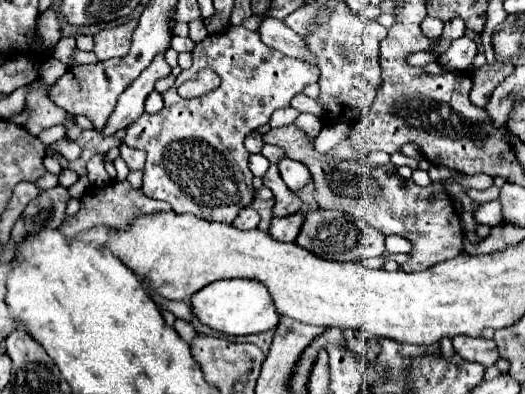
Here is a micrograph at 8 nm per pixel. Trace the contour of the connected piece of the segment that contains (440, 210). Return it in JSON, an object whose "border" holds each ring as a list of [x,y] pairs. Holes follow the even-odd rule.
{"border":[[[290,124],[284,128],[272,128],[264,134],[264,144],[272,144],[284,150],[292,160],[302,162],[314,180],[314,198],[322,210],[342,210],[354,218],[366,220],[370,226],[380,230],[384,236],[398,234],[412,242],[410,260],[400,264],[404,272],[426,270],[438,262],[452,260],[454,256],[464,254],[464,232],[460,226],[460,216],[452,200],[440,192],[440,184],[430,184],[426,188],[418,186],[412,178],[402,178],[396,172],[394,164],[384,164],[370,168],[360,158],[338,162],[328,154],[318,154],[312,140],[304,132]],[[430,196],[434,196],[430,200]]]}

